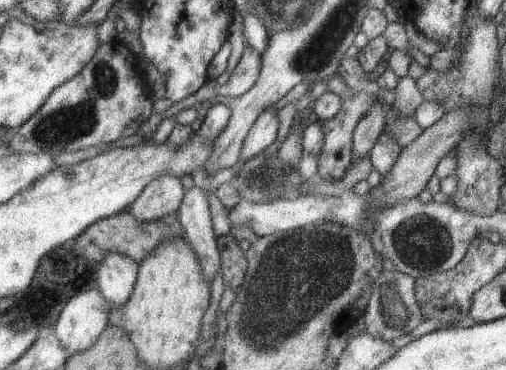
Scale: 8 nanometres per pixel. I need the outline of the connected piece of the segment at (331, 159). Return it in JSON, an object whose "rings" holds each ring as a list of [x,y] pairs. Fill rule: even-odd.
{"rings":[[[333,75],[331,78],[326,79],[326,91],[335,93],[337,97],[340,97],[340,108],[335,116],[327,120],[319,120],[321,123],[321,129],[323,129],[323,147],[317,155],[317,175],[316,179],[342,179],[344,173],[352,165],[353,159],[351,155],[352,150],[352,133],[357,125],[357,121],[365,115],[371,105],[375,103],[374,93],[355,93],[352,89],[349,89],[339,75]]]}

